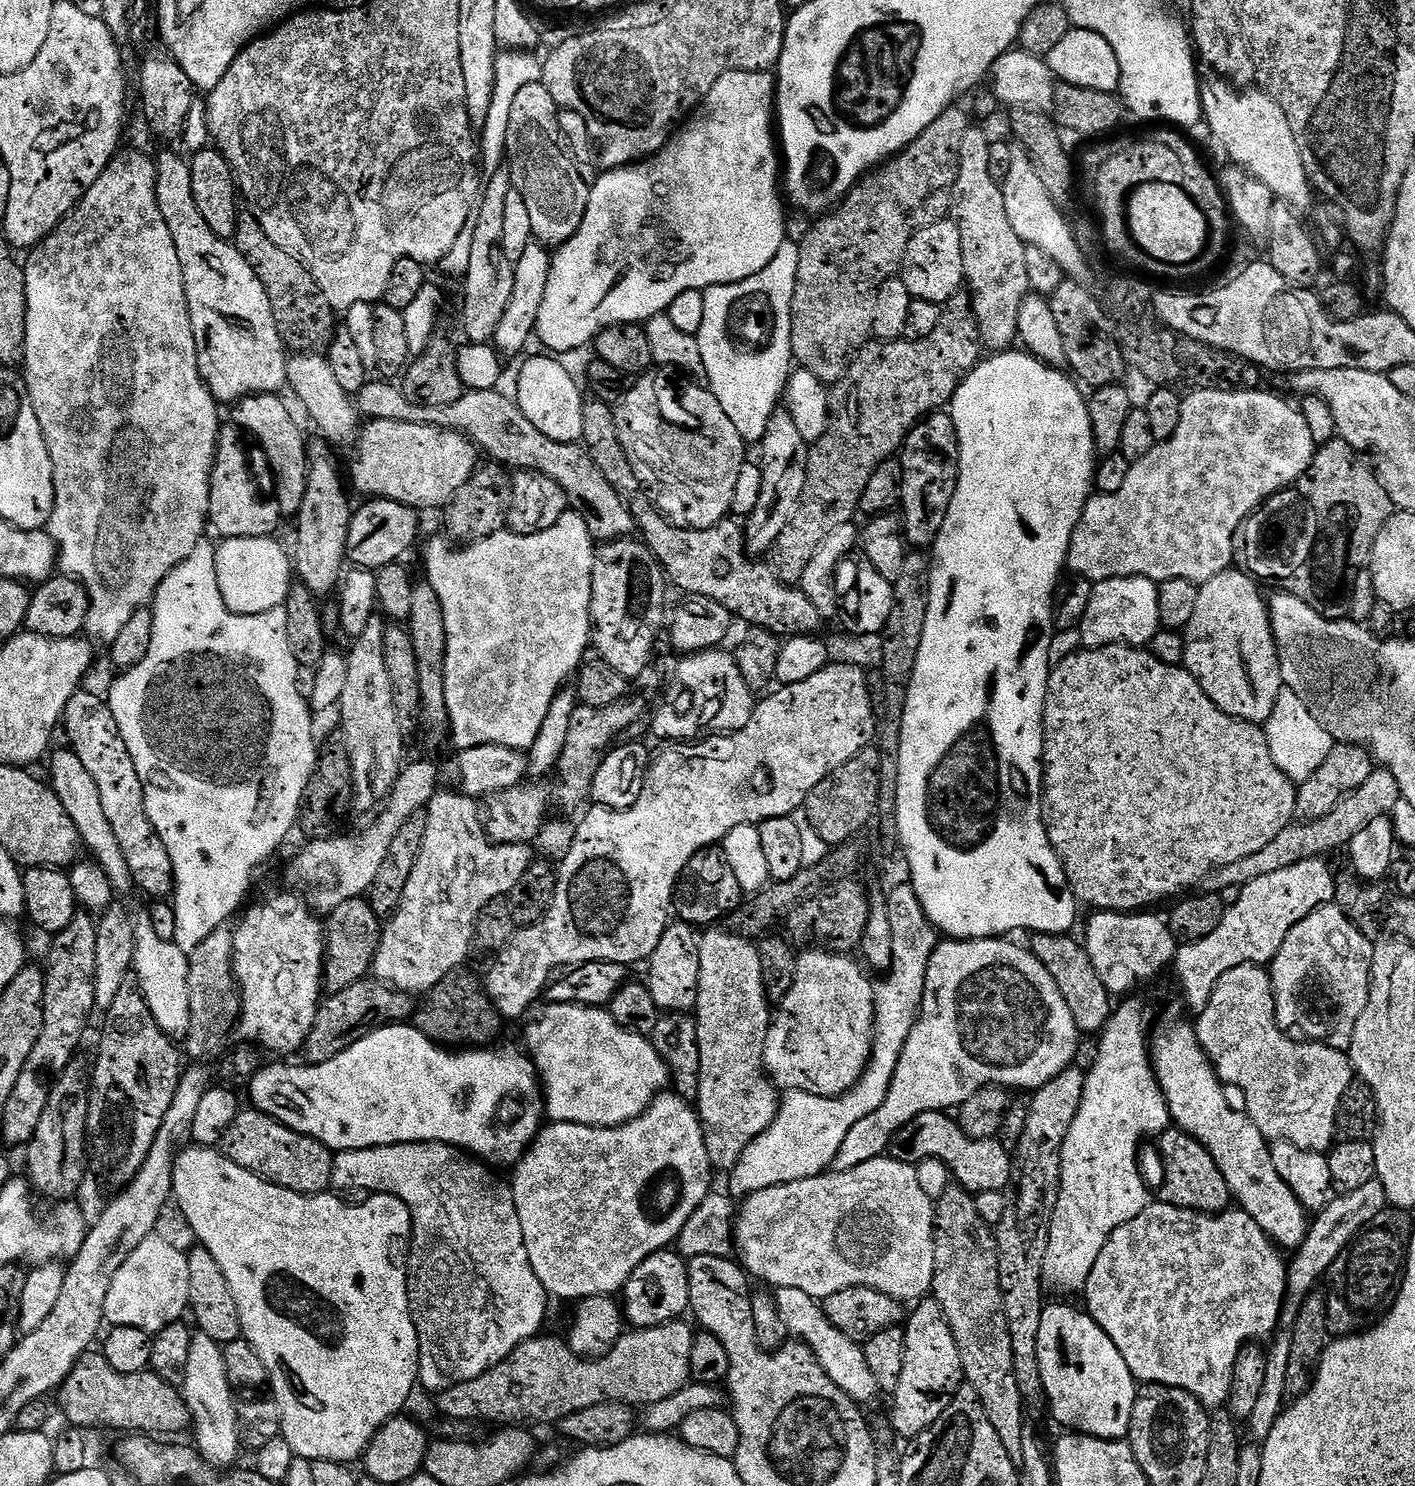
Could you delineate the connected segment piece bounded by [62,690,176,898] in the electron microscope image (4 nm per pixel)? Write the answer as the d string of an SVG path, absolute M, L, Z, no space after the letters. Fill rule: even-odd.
M87 690L76 692L64 711L62 728L68 731L71 751L82 758L82 766L86 766L90 778L94 778L98 786L98 794L102 794L102 811L114 829L118 846L122 846L133 885L141 888L146 895L154 896L152 898L171 897L176 887L174 866L170 862L170 854L166 854L166 846L162 846L162 838L158 838L146 814L142 778L138 778L138 770L134 770L134 758L130 758L126 742L122 742L118 722L114 722L107 699Z

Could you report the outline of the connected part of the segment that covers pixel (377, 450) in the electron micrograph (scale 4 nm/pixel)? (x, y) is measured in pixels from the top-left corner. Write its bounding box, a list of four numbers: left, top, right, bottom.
[351,420,478,510]

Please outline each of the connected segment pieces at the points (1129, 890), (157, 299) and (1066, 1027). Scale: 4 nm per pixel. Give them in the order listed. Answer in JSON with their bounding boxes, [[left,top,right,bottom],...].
[[1044,644,1296,913],[22,152,222,646],[831,938,1082,1171]]

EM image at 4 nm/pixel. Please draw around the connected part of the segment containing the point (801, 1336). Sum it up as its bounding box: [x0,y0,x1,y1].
[774,1288,878,1406]

